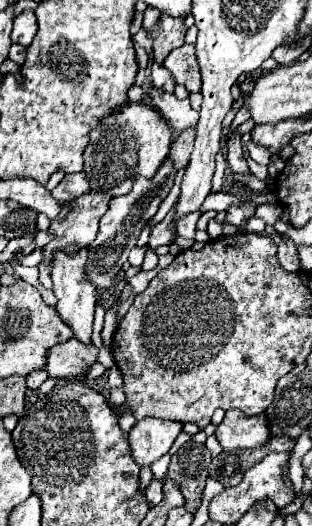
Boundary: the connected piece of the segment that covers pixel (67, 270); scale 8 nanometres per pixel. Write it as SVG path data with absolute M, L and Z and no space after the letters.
M82 250L78 256L58 256L58 264L50 268L52 282L54 282L54 296L58 298L56 310L58 316L68 324L74 332L74 338L82 344L92 344L92 320L94 320L94 306L96 306L96 292L92 284L86 284L84 278L86 272L86 250Z

